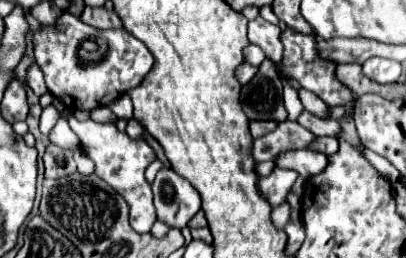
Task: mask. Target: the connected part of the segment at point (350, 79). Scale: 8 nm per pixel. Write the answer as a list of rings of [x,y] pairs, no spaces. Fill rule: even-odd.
[[[338,64],[336,66],[336,78],[344,86],[348,86],[352,90],[352,94],[358,94],[358,96],[362,96],[366,92],[378,92],[380,94],[380,90],[382,90],[380,84],[368,80],[362,74],[362,66],[358,66],[358,64]]]

